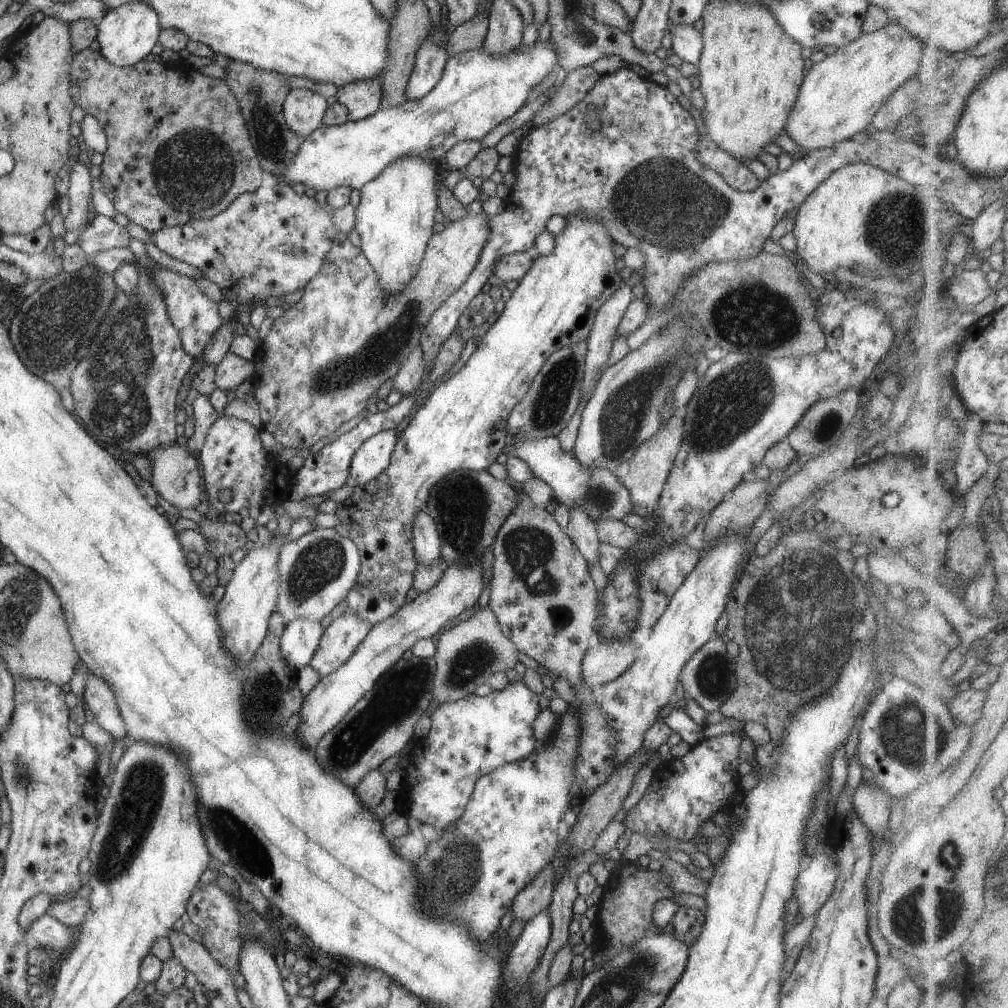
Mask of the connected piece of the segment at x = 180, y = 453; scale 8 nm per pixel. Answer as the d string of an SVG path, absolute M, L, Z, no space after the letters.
M160 445L146 456L152 459L153 488L172 506L182 510L200 503L199 462L184 447Z

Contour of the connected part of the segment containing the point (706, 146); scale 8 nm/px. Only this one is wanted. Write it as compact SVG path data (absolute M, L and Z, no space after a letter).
M701 137L695 148L698 160L718 174L737 191L754 190L762 182L750 169L710 139Z

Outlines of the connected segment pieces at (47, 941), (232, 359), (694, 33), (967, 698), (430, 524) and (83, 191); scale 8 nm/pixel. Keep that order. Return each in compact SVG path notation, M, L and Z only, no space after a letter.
M44 914L30 924L27 934L38 946L50 946L50 948L59 951L72 948L76 941L77 930Z
M229 352L215 366L215 385L224 392L227 390L235 390L237 386L249 378L253 372L253 361L240 358Z
M670 20L670 30L673 36L673 48L684 62L697 64L702 54L703 36L692 25L677 25Z
M977 689L963 691L951 702L950 710L962 725L974 727L983 717L988 697L989 692L986 691L978 691Z
M420 511L413 524L413 547L418 563L435 567L443 558L440 535L434 519Z
M77 162L71 171L71 185L68 193L70 211L65 221L65 228L68 231L84 230L83 227L90 214L92 180L89 168Z

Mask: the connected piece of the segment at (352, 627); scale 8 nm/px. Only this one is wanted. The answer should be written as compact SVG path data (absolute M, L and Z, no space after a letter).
M345 612L324 629L309 665L320 674L321 678L328 676L354 654L367 634L367 622L350 612Z

